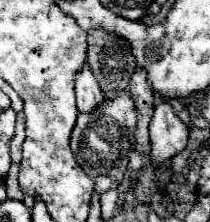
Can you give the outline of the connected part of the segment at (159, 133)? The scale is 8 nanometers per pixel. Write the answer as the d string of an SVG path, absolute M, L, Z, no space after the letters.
M159 96L159 102L155 106L155 114L149 126L151 162L159 166L165 160L179 154L187 146L187 134L189 134L189 128L185 126L185 122L179 116L175 116L171 102Z

